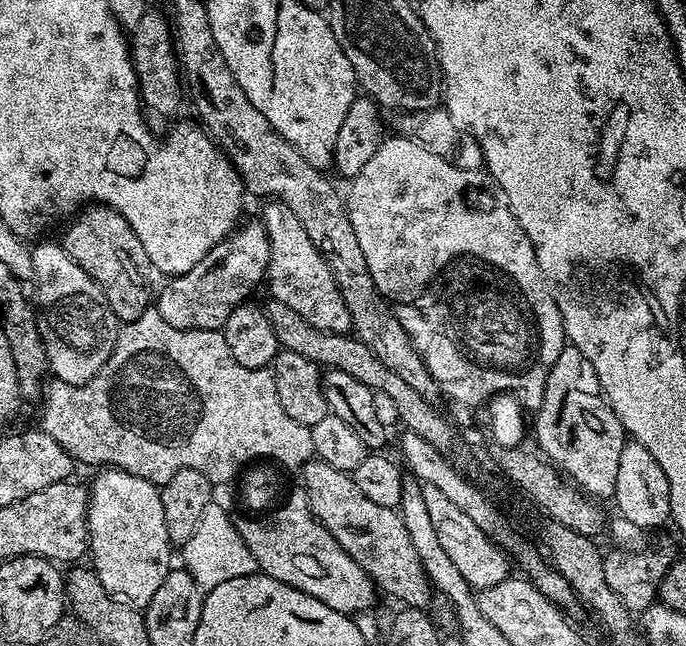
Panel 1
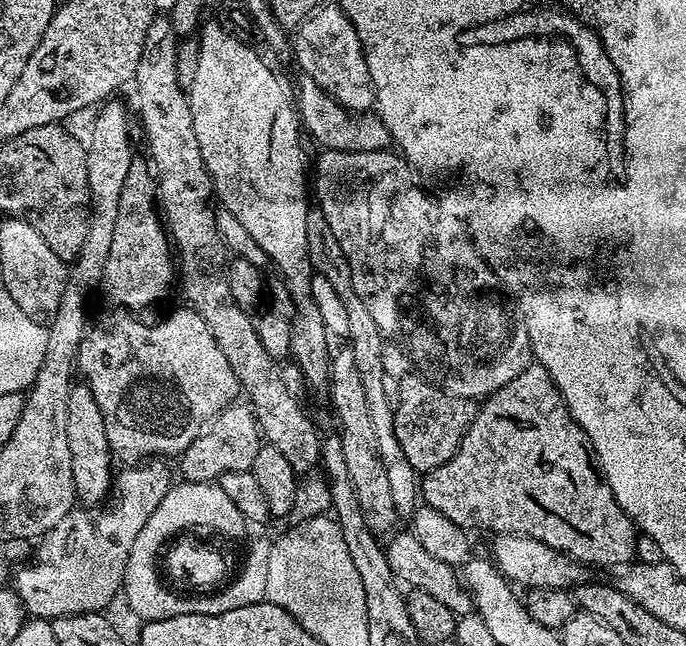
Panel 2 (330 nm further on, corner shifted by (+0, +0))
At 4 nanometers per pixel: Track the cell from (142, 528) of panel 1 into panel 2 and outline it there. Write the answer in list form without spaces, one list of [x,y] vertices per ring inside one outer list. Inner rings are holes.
[[[83,382],[73,383],[70,390],[66,442],[70,445],[70,470],[74,474],[77,501],[88,506],[96,506],[107,501],[114,487],[112,447],[106,438],[106,422],[102,418],[102,410],[98,410],[98,402],[94,402],[94,394]]]

